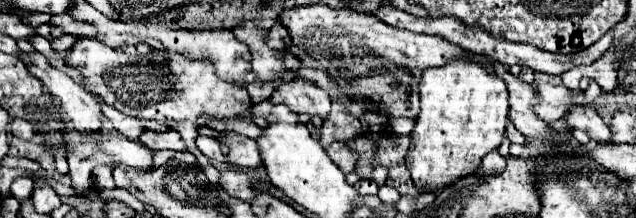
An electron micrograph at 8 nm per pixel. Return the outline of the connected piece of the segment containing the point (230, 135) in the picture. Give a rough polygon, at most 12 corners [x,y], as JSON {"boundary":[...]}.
{"boundary":[[221,132],[215,136],[227,144],[225,160],[233,166],[261,166],[255,140]]}

